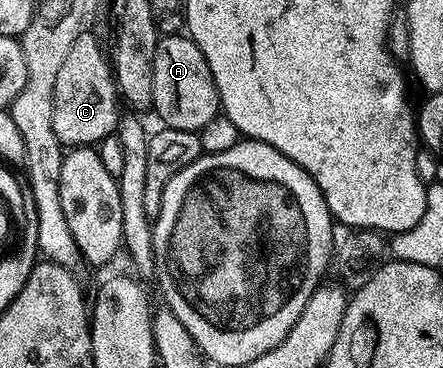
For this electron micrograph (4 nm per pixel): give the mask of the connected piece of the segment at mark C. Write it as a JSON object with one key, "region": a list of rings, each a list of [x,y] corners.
{"region":[[[91,31],[82,32],[78,39],[74,39],[70,52],[66,54],[62,68],[58,71],[58,80],[54,82],[54,135],[58,135],[61,146],[64,147],[96,147],[115,134],[121,116],[122,105],[118,100],[116,78],[112,76],[109,54],[103,51]]]}

